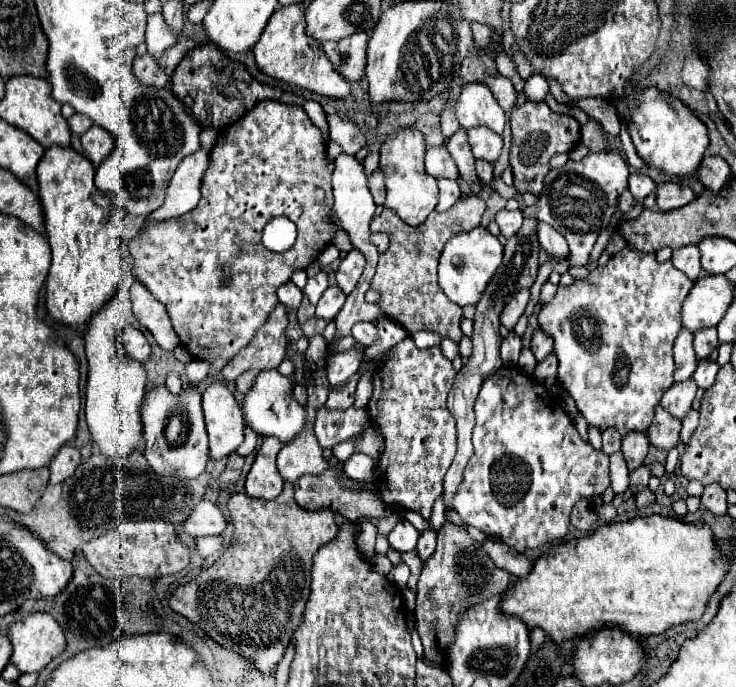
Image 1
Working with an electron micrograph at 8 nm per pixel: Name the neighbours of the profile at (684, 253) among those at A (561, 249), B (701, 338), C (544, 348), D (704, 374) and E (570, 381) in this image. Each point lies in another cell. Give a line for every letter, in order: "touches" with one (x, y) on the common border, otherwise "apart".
A: apart
B: apart
C: apart
D: apart
E: touches (681, 271)

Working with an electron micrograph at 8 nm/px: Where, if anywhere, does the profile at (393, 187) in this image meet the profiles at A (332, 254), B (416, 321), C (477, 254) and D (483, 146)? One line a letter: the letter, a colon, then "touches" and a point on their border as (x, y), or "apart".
A: apart
B: touches (406, 222)
C: apart
D: apart

